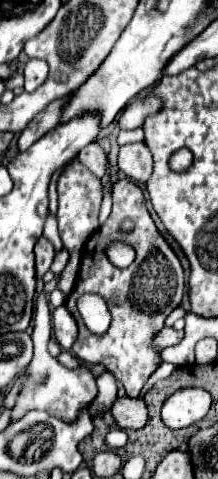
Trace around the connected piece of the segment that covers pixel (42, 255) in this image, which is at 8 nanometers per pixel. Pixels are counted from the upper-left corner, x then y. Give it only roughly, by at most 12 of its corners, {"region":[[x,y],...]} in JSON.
{"region":[[41,236],[35,244],[37,280],[53,262],[53,246]]}

